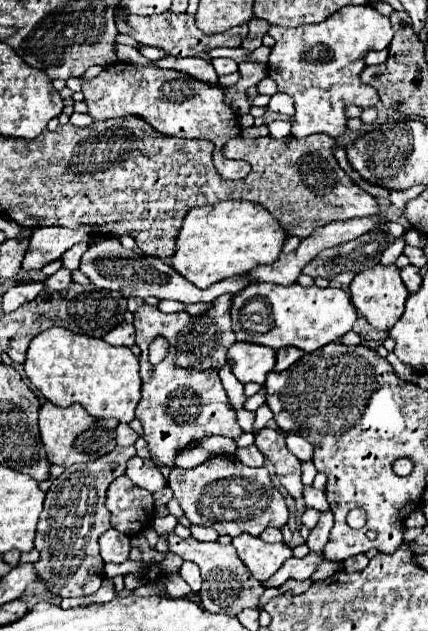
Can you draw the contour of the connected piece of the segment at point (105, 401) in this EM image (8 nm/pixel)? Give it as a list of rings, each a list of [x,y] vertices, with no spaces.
[[[48,328],[30,342],[24,372],[44,398],[60,408],[82,404],[94,418],[134,420],[134,410],[140,400],[140,374],[138,358],[130,348],[114,348],[102,338],[80,336],[66,328]]]

